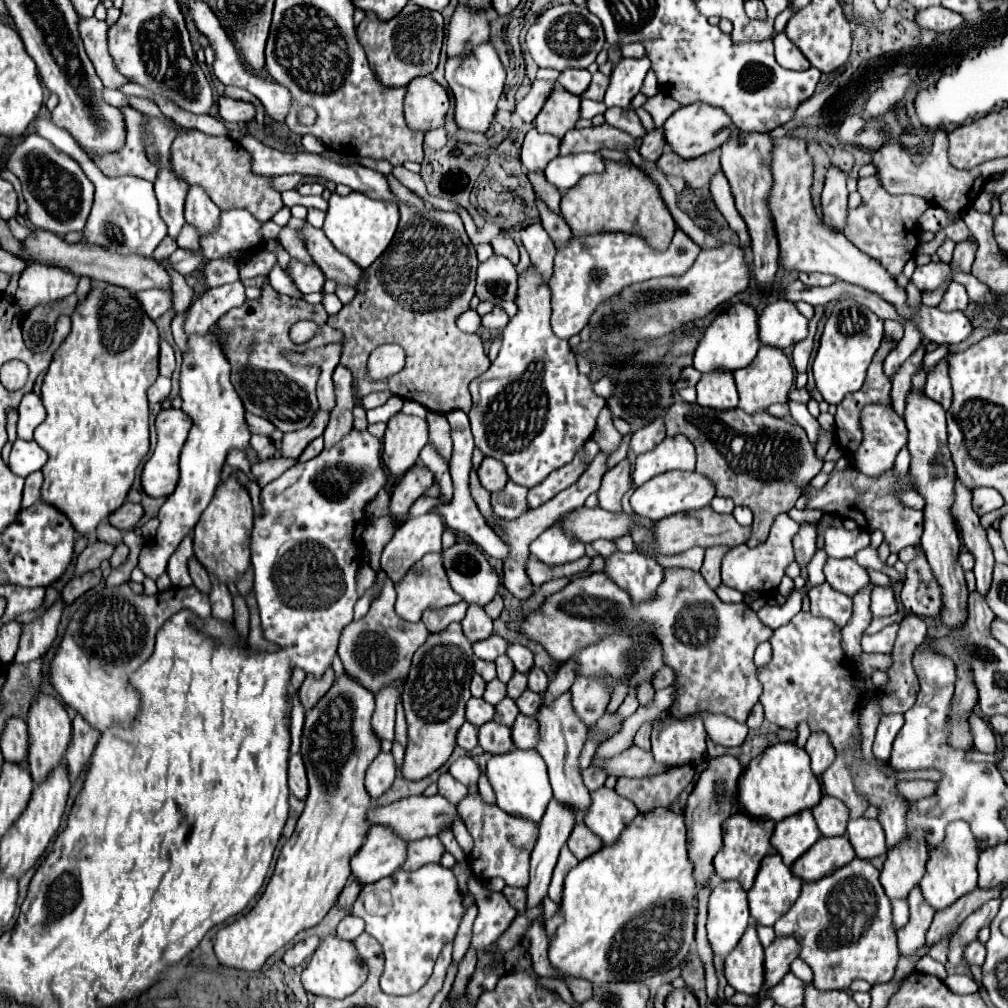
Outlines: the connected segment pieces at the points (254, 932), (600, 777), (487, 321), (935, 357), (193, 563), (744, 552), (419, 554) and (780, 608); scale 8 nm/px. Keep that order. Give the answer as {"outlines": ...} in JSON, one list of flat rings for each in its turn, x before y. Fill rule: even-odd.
{"outlines":[[[344,675,306,715,302,757,310,793,292,837,278,855,274,875,254,909,216,933,214,953,224,967,260,971,266,959,300,931,316,927,348,883,348,861,368,833,364,817,372,799,364,789,364,773,380,753,380,741,372,737,370,729,372,709,374,695]],[[588,767,588,769,584,769,582,771,582,779,584,779,584,785,588,787,588,791,596,791,596,789,600,789,602,785,604,785,604,781,606,781,606,773,600,773,600,769,592,769,592,767]],[[494,307,490,313,482,315,482,325,486,329,504,329,508,325,508,321,510,321,510,317,500,307]],[[938,347,938,349,934,349,932,353,926,353,926,357,924,357,924,371,928,373,928,371,930,371,946,353,948,353,946,347]],[[194,557,190,559,188,569,190,569,190,577,192,577,192,581,194,581,194,587,196,587,200,593,208,595,210,589,212,589,212,583,210,583,210,577,208,577,206,569,204,569]],[[782,513,776,517,770,537,762,545,749,548,746,544,742,544,730,549,730,553,726,553,726,557,722,561,722,583,744,595,750,591,756,591,760,595,772,595,778,589,786,567,794,561,792,539,798,533,798,529,800,529,800,525,796,521,792,521,786,513]],[[426,513,408,519,382,551,380,565,386,575,398,583,408,569,420,561,426,553,440,551,440,535,444,531,444,521,436,513]],[[796,589,784,605,764,605,760,611,758,611,758,619,768,625,770,629,778,629,782,627,784,623,788,623,798,611,800,611,800,603,802,603,802,597,804,597,804,591,806,589]]]}

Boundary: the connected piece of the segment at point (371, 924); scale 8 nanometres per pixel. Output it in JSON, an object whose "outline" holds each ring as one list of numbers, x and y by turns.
{"outline":[[428,863,416,871,398,869,392,875,372,885,364,885,350,913,362,917,366,921,366,933,372,935,384,947,386,965,384,965,384,973,380,979,382,991,392,993,392,995,410,995,428,981,442,947,454,941,458,925,466,913,466,907,464,907,464,895,458,887,454,873,438,863]]}

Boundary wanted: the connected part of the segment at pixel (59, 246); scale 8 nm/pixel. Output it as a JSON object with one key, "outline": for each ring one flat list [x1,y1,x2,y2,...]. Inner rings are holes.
{"outline":[[44,231,34,233,28,241,24,241,24,247,34,257,40,257,42,263,52,261,54,265,70,269,74,275,86,275,90,279,106,281,110,285,130,289,134,293,146,291,146,289,166,289,166,291,172,289,170,273,158,261,148,259,148,257,140,257,140,255,136,255,136,257,112,257,112,253,104,253,104,249,84,249,84,245,80,245,80,243,68,245,64,239,56,237,54,233,44,233]]}

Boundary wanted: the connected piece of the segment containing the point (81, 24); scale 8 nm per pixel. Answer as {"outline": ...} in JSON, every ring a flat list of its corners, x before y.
{"outline":[[94,17,78,19,78,29,80,29,80,37,84,41,84,49,98,73,98,77,102,79,104,87,110,89,118,89,120,85,128,83,126,77,120,77,120,73,116,73,114,65,112,65,112,57,108,53,108,45,106,45,106,31,108,25,106,21,98,21]]}

